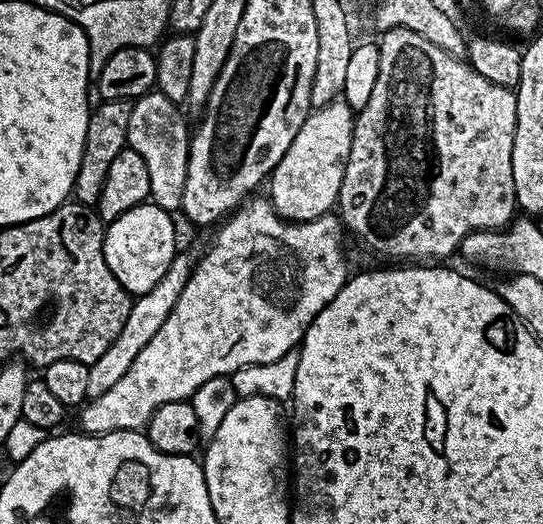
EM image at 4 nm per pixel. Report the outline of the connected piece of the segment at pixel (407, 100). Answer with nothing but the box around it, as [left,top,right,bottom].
[337,27,517,261]

